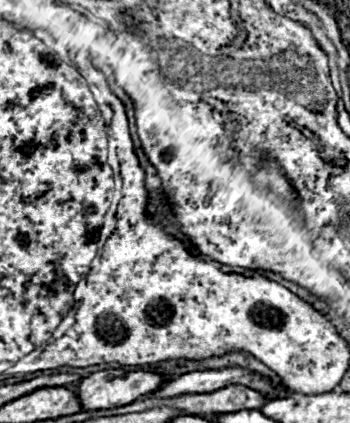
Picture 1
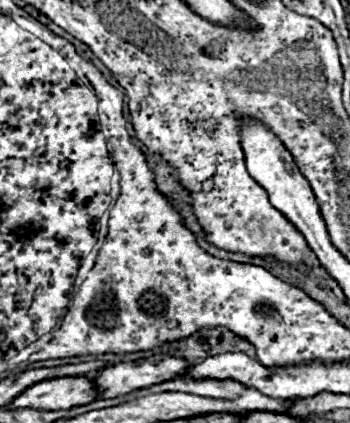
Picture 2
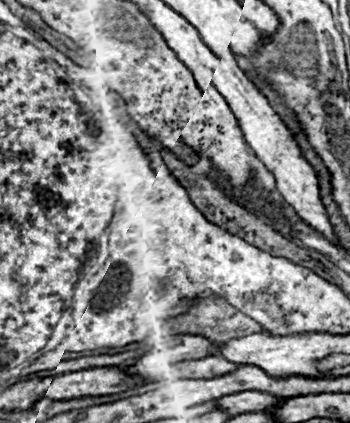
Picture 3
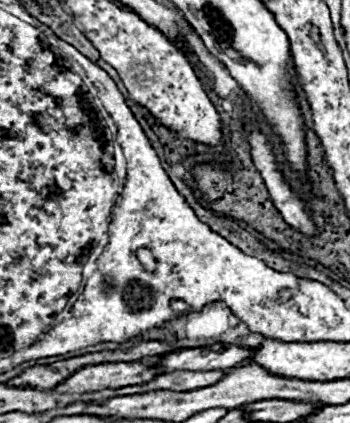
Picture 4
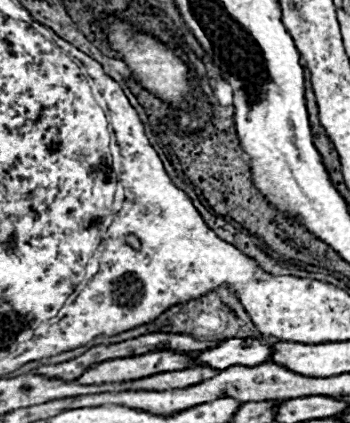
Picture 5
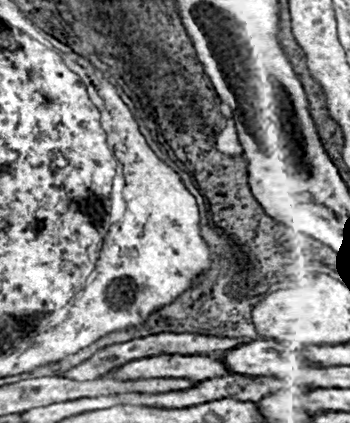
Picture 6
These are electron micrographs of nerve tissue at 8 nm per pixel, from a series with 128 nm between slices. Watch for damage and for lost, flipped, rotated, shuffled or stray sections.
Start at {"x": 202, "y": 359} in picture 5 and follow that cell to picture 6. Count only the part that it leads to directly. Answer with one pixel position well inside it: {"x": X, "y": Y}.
{"x": 260, "y": 359}

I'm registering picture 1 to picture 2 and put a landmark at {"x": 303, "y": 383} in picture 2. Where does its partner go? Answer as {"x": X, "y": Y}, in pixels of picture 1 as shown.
{"x": 308, "y": 387}

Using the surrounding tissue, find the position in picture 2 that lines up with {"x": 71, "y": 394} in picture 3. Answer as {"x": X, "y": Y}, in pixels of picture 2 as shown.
{"x": 66, "y": 396}

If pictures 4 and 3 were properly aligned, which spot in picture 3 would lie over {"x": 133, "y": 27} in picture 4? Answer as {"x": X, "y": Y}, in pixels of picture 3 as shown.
{"x": 127, "y": 29}

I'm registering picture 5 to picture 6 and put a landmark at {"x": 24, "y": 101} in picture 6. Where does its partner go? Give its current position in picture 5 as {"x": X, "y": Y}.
{"x": 24, "y": 95}

